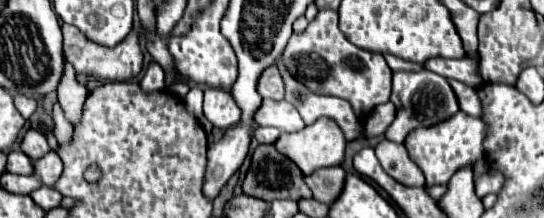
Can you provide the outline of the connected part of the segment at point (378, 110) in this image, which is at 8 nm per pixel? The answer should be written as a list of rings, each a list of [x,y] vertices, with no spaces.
[[[385,102],[385,104],[375,106],[365,122],[365,136],[369,136],[369,138],[381,136],[385,132],[385,128],[393,122],[393,118],[395,118],[393,102]]]

